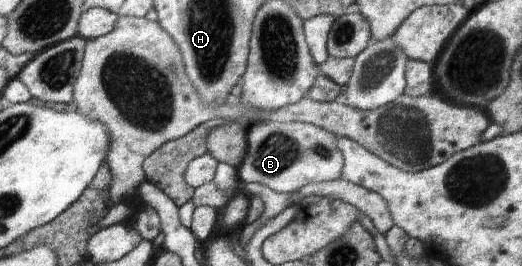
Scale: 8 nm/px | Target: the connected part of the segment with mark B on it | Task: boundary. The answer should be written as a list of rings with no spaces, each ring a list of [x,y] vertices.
[[[250,122],[247,152],[236,169],[238,181],[256,182],[281,194],[291,194],[311,183],[338,180],[343,170],[343,155],[337,139],[325,129],[306,122]]]

